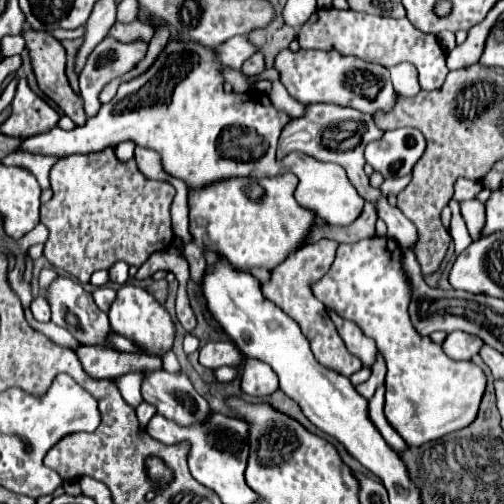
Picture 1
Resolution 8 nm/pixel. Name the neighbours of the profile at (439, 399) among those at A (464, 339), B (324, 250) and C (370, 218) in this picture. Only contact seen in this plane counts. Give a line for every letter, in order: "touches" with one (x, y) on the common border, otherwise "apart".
A: touches (452, 358)
B: touches (321, 278)
C: touches (357, 240)

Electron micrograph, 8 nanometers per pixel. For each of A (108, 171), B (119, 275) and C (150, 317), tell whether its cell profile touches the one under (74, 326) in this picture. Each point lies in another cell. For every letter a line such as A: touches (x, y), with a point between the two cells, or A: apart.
A: touches (71, 277)
B: apart
C: touches (109, 322)

